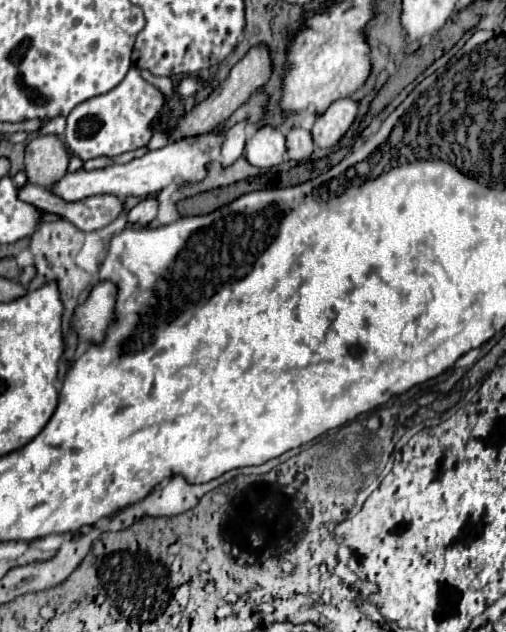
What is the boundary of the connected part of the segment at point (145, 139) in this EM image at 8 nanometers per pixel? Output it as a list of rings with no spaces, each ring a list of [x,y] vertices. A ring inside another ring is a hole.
[[[133,66],[119,86],[101,96],[89,98],[71,110],[71,114],[67,116],[65,142],[69,150],[81,160],[97,156],[113,158],[129,150],[137,150],[149,144],[155,132],[153,120],[163,112],[163,106],[165,106],[165,96],[161,94],[161,90],[145,82],[137,72],[137,68]]]

